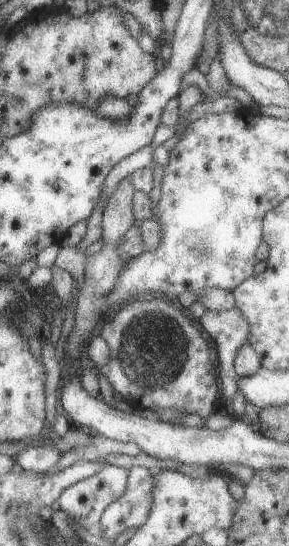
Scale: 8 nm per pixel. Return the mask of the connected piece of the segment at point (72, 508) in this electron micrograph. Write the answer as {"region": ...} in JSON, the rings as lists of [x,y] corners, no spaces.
{"region":[[[116,465],[103,466],[91,478],[61,490],[57,504],[85,528],[95,530],[103,511],[123,494],[128,470]]]}

